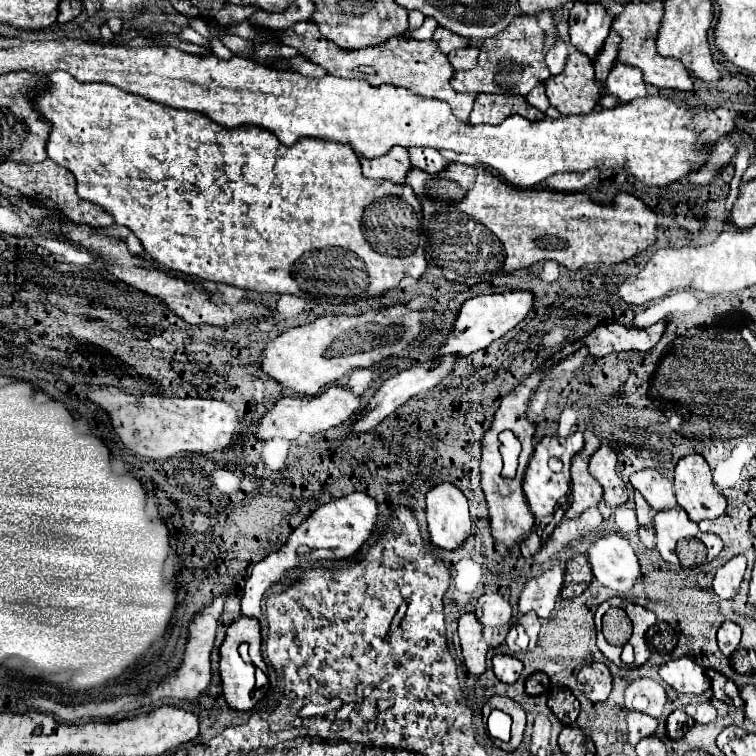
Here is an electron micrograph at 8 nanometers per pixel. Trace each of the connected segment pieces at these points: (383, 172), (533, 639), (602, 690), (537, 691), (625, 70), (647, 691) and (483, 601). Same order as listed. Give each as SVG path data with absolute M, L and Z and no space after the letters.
M392 148L388 154L376 158L376 160L362 160L362 172L368 178L384 178L392 180L396 184L406 182L406 174L412 168L410 156L406 148Z
M532 612L522 614L522 616L518 616L516 624L524 626L526 634L530 636L530 650L532 650L536 646L536 642L538 642L538 632L540 632L540 620L538 620L538 616L532 614Z
M590 662L578 672L578 686L592 702L604 702L612 690L612 674L606 664Z
M541 673L531 675L525 684L525 692L533 697L543 694L547 689L540 683L542 679L547 679L545 675L541 677Z
M620 60L614 62L614 66L606 78L606 90L610 94L620 96L622 102L630 102L634 98L646 96L646 84L642 80L640 70L632 68L628 64L622 64Z
M636 678L624 692L626 710L642 712L652 718L662 716L664 704L666 704L666 690L660 682L652 678Z
M500 592L484 594L478 598L476 616L484 626L504 626L512 620L512 606Z

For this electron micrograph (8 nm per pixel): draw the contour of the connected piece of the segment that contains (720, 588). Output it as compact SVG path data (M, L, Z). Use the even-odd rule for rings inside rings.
M734 556L732 560L728 560L724 566L718 568L716 576L714 576L714 592L720 598L732 598L744 578L746 572L746 556Z

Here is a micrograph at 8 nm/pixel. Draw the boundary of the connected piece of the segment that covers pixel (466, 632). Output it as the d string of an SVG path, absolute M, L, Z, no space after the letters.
M472 612L460 616L458 636L462 644L462 656L470 674L482 674L486 670L486 652L488 644L482 638L482 624Z

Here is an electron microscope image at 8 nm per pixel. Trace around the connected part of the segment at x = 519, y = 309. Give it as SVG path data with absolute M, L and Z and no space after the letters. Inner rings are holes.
M506 292L506 294L488 294L488 296L474 296L466 302L462 302L458 316L448 332L446 342L442 348L436 352L434 358L452 354L458 358L470 356L472 352L484 350L490 346L494 340L502 338L508 330L512 330L518 322L526 318L526 314L532 310L534 304L534 294L532 292Z

